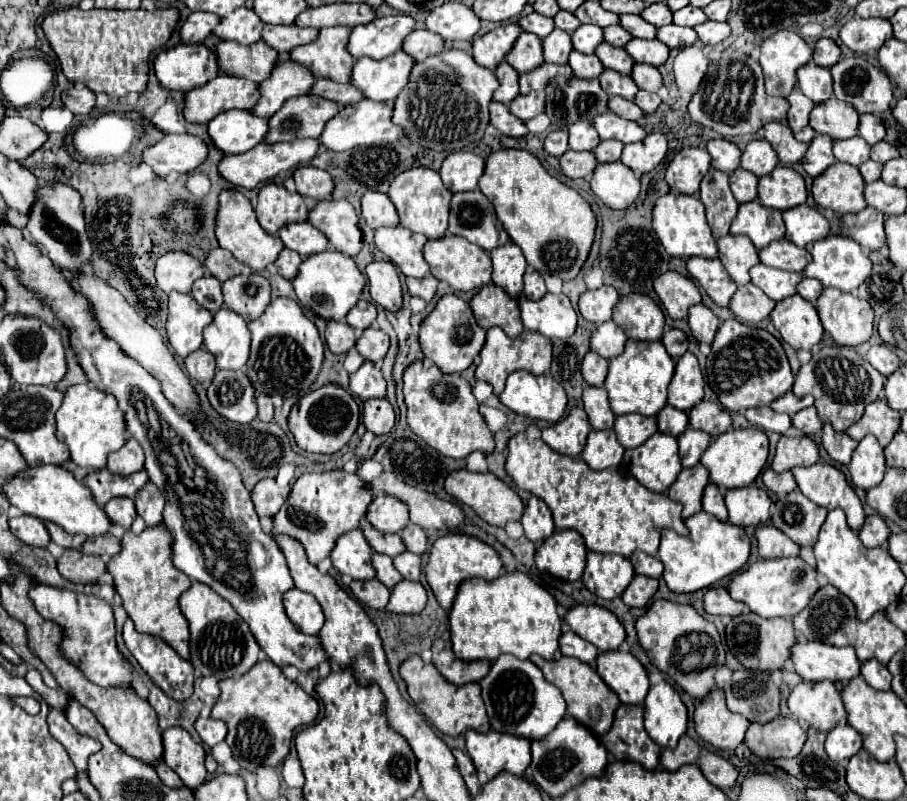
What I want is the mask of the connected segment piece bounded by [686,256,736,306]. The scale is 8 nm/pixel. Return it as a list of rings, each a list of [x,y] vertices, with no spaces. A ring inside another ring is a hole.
[[[692,256],[686,262],[688,274],[704,288],[704,292],[718,304],[718,306],[728,306],[728,300],[736,292],[734,280],[728,276],[724,266],[720,264],[718,258],[706,260]]]

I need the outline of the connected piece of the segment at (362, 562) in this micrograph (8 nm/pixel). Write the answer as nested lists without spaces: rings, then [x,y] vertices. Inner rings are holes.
[[[360,528],[350,530],[342,534],[336,540],[336,546],[330,554],[334,568],[340,574],[348,574],[354,580],[372,580],[376,572],[372,572],[372,564],[368,564],[372,556],[372,550],[368,548],[368,542],[364,540],[364,534]]]

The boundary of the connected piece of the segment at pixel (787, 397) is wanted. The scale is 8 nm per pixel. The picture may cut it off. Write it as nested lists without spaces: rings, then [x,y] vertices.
[[[786,392],[784,396],[780,396],[780,398],[776,398],[770,406],[776,410],[776,412],[784,412],[784,414],[788,414],[788,416],[794,416],[796,412],[800,412],[802,408],[808,408],[808,406],[812,406],[812,396],[804,396],[804,398],[798,398],[798,396],[794,396],[794,392]]]

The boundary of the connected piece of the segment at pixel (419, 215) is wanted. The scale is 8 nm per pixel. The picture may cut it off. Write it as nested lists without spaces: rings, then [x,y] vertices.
[[[414,166],[414,168],[410,168],[394,178],[388,196],[398,210],[400,226],[404,226],[412,232],[424,234],[426,238],[442,238],[446,234],[452,192],[448,192],[448,188],[444,188],[438,172],[434,172],[430,168]]]

